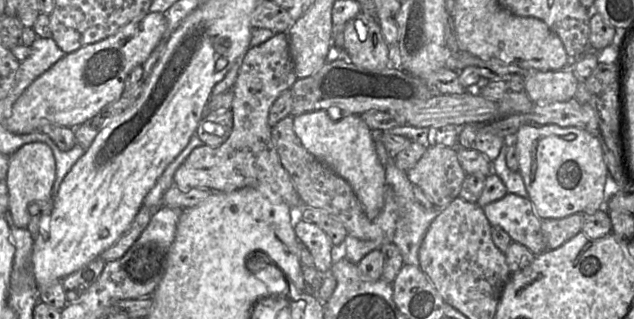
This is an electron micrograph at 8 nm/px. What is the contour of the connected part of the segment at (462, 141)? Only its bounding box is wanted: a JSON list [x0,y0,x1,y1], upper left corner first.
[458,123,504,161]

